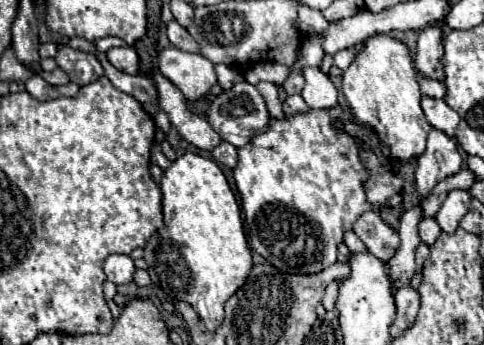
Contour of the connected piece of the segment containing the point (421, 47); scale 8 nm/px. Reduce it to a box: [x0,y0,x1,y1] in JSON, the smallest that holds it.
[415,26,443,80]

